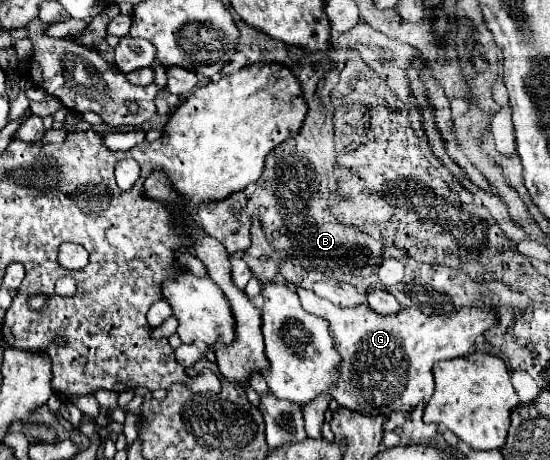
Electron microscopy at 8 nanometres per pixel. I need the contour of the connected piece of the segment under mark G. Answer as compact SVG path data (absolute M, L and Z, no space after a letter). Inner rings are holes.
M297 287L297 295L305 311L329 321L333 347L343 359L333 399L351 411L387 417L387 431L401 427L407 421L409 411L433 395L433 363L467 355L475 339L497 323L493 309L461 309L453 315L441 317L425 315L417 307L411 307L397 315L383 317L369 307L335 307L327 299L321 299L301 287Z

